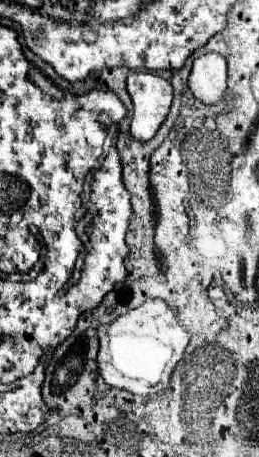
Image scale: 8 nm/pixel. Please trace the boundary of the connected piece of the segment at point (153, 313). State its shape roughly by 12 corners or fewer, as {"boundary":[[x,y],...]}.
{"boundary":[[149,298],[97,328],[109,386],[169,386],[191,334]]}

